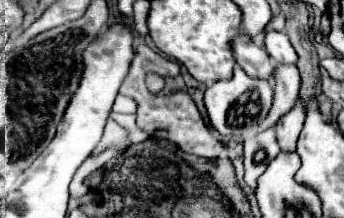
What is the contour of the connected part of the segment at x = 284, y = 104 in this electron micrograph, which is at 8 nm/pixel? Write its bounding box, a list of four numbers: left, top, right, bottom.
[261,62,301,130]

